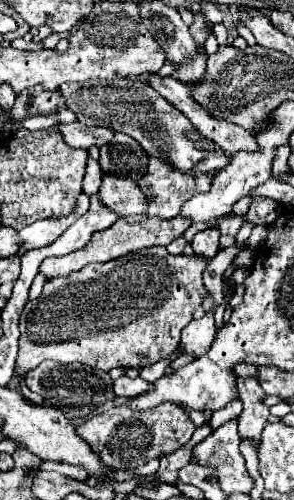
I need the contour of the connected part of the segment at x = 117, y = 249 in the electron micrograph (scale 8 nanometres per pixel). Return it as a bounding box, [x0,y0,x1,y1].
[41,215,191,281]

